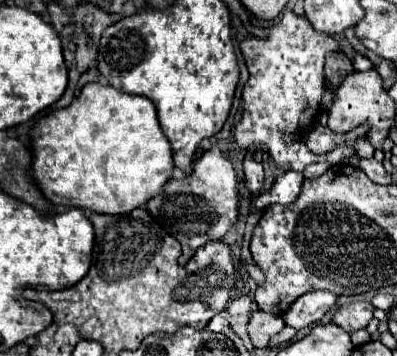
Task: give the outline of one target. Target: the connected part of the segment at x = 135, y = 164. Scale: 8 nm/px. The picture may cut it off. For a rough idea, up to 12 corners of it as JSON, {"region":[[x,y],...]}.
{"region":[[87,83],[29,137],[53,205],[123,215],[173,173],[155,105]]}

